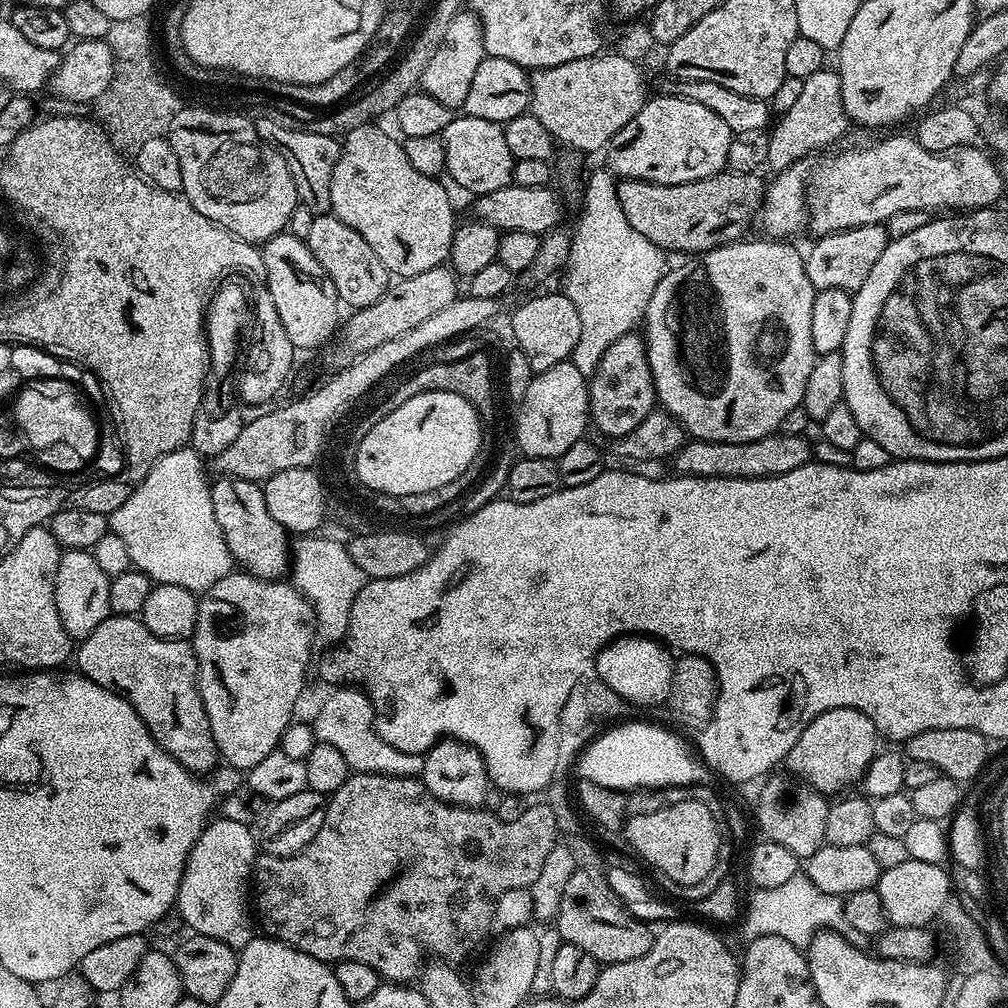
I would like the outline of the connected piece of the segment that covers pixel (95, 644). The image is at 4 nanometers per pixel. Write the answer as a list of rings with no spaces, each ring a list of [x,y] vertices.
[[[109,614],[85,640],[79,641],[74,664],[81,676],[128,700],[158,746],[183,768],[208,774],[217,767],[214,734],[196,683],[196,655],[188,640],[167,640],[150,634],[144,621],[136,616]]]

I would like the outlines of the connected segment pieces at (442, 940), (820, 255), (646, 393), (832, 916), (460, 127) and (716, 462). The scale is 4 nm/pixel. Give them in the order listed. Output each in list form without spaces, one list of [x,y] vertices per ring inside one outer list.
[[[352,772],[348,780],[342,782],[342,786],[338,786],[338,790],[327,797],[324,809],[326,818],[322,818],[318,834],[310,838],[308,845],[297,856],[257,855],[254,869],[254,912],[258,917],[259,927],[261,924],[264,927],[261,929],[273,940],[280,940],[289,944],[291,948],[302,950],[325,962],[366,962],[366,966],[373,968],[388,982],[412,982],[417,979],[422,968],[420,948],[433,952],[436,958],[444,962],[457,962],[456,960],[462,959],[491,928],[494,928],[494,905],[500,896],[506,894],[506,890],[531,888],[534,878],[538,878],[542,871],[542,865],[546,863],[550,850],[554,850],[558,842],[556,812],[548,804],[529,803],[522,818],[514,818],[514,822],[502,822],[502,818],[483,807],[459,808],[457,804],[447,804],[434,798],[434,794],[426,790],[423,780],[415,776],[398,778],[386,774]]]
[[[867,224],[857,228],[847,228],[829,236],[821,236],[815,241],[816,245],[804,256],[806,274],[818,290],[841,288],[855,293],[856,289],[862,286],[862,282],[866,282],[866,274],[874,270],[874,262],[882,258],[889,242],[888,229],[884,224]]]
[[[635,331],[618,338],[602,354],[588,386],[588,411],[591,423],[611,438],[630,434],[646,414],[657,407],[656,387],[648,361],[648,345],[643,335]]]
[[[797,874],[794,878],[789,878],[783,886],[757,888],[751,894],[753,896],[749,900],[747,897],[746,911],[742,916],[745,941],[777,936],[786,938],[786,942],[804,950],[811,940],[825,930],[841,934],[849,931],[843,899],[818,890],[818,886],[814,886],[814,882],[810,882],[806,875]]]
[[[463,114],[453,115],[450,126],[442,133],[446,146],[446,172],[464,192],[472,192],[473,197],[494,194],[502,186],[512,183],[510,146],[506,146],[506,134],[501,125],[486,118],[474,118]]]
[[[771,432],[766,438],[754,442],[710,442],[689,439],[675,454],[675,471],[681,476],[725,476],[726,478],[770,478],[778,474],[790,474],[798,466],[809,463],[814,448],[804,434]]]

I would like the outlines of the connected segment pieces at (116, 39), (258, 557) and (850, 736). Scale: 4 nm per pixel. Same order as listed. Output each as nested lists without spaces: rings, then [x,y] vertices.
[[[149,15],[113,21],[105,40],[116,58],[115,78],[95,101],[95,117],[112,144],[124,154],[135,153],[145,142],[165,137],[182,100],[160,78],[152,60],[152,24]]]
[[[220,474],[215,478],[217,480],[213,479],[210,484],[214,518],[218,518],[222,538],[226,540],[233,561],[252,576],[261,576],[264,580],[281,579],[290,568],[290,534],[281,524],[274,522],[270,510],[266,510],[263,487],[255,480],[239,480],[236,476]]]
[[[835,708],[818,714],[798,734],[798,742],[789,750],[786,757],[787,771],[793,777],[799,778],[817,792],[825,794],[840,794],[851,784],[859,785],[864,779],[864,771],[875,758],[878,745],[878,733],[874,722],[866,718],[866,714],[859,712],[857,708]]]

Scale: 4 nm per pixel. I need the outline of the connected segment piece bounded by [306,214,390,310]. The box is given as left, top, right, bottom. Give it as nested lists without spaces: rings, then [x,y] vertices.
[[[331,214],[314,215],[314,226],[310,226],[310,238],[306,242],[310,254],[318,258],[318,266],[326,270],[330,282],[334,282],[334,290],[341,305],[349,309],[365,308],[374,306],[378,298],[384,296],[384,291],[390,286],[390,273],[386,266],[370,250],[370,245],[366,243],[366,238],[358,234],[358,230],[350,230],[346,222],[342,222]]]

